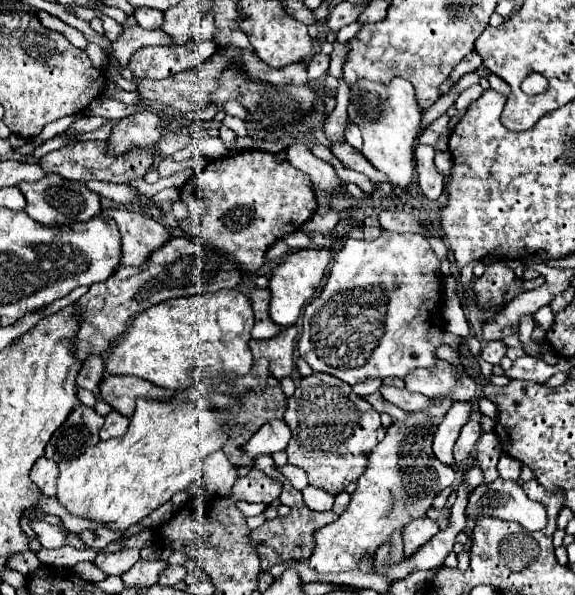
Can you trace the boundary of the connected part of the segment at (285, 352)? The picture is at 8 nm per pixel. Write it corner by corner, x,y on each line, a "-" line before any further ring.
291,325
271,339
263,339
263,341
251,339
249,349
255,359
265,357
269,361
269,371
273,377
283,379
285,375
291,375
291,371
293,371
297,333
299,333
297,327

